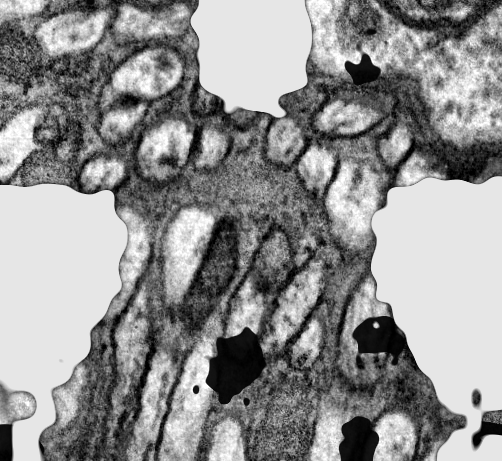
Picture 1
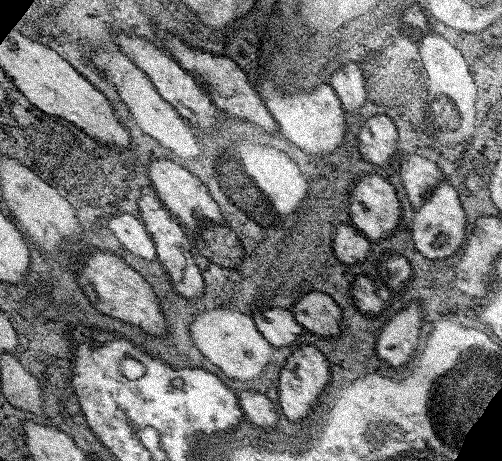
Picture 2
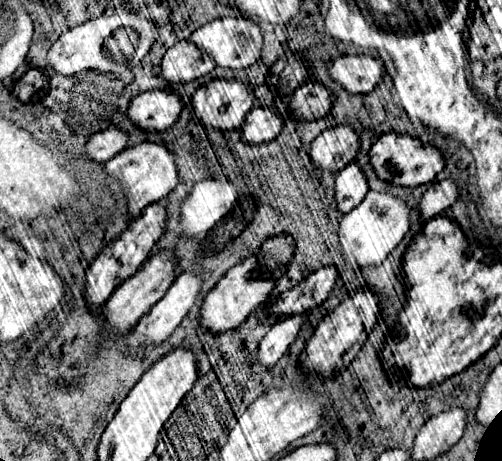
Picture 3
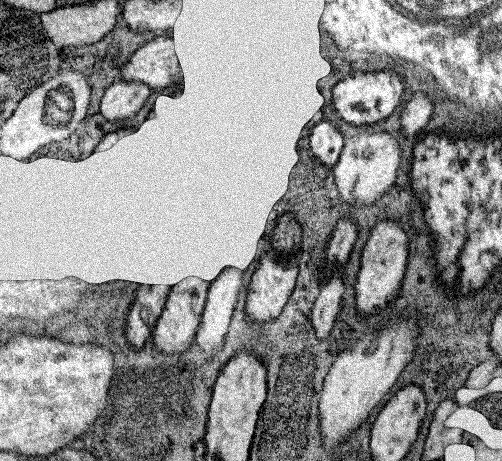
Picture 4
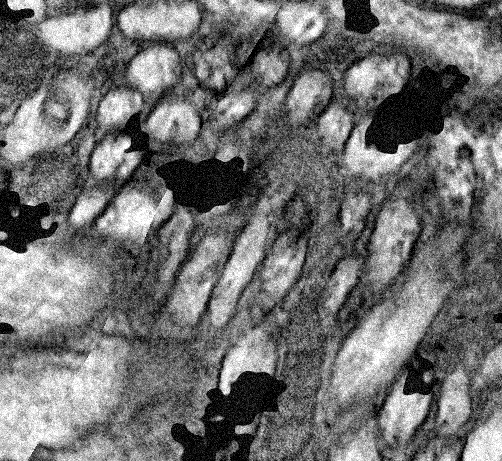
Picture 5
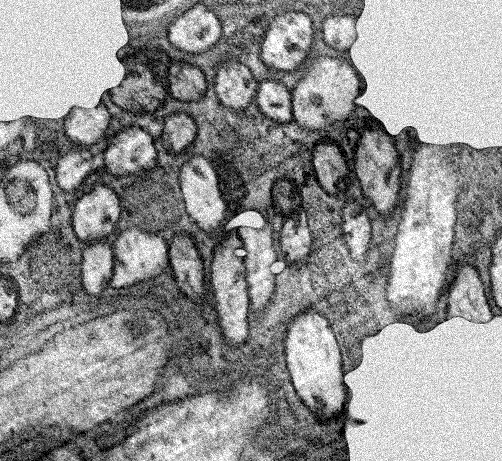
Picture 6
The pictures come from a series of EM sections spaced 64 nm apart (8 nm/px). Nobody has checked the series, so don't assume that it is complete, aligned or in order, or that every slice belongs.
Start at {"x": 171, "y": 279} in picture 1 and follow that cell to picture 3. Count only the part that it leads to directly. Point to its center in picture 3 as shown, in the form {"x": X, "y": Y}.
{"x": 209, "y": 201}

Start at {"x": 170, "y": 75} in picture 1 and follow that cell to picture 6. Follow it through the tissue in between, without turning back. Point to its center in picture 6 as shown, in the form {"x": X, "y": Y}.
{"x": 87, "y": 121}

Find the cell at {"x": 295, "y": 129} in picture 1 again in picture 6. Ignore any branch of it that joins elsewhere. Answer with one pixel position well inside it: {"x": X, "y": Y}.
{"x": 235, "y": 85}

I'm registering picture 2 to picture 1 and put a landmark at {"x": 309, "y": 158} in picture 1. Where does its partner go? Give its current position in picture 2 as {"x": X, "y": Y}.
{"x": 284, "y": 317}

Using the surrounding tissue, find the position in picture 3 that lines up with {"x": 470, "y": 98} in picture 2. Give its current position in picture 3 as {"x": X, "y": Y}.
{"x": 96, "y": 27}

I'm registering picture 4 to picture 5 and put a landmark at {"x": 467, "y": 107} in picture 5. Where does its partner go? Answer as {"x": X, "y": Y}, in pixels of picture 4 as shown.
{"x": 462, "y": 118}

